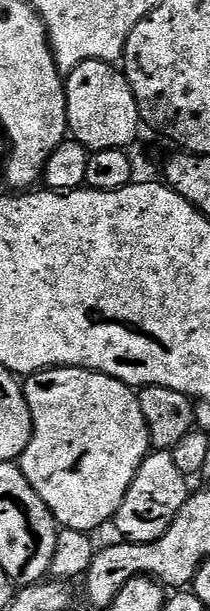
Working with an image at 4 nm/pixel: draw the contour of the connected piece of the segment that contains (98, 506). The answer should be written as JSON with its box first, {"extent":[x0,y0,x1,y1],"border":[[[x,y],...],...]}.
{"extent":[19,366,151,532],"border":[[[74,366],[40,370],[38,374],[28,375],[23,385],[31,408],[33,435],[20,456],[19,465],[31,488],[39,492],[58,527],[90,532],[105,521],[114,521],[123,496],[127,496],[127,488],[131,488],[131,480],[135,480],[137,469],[151,452],[147,420],[143,420],[143,408],[139,408],[134,387],[106,374]]]}

